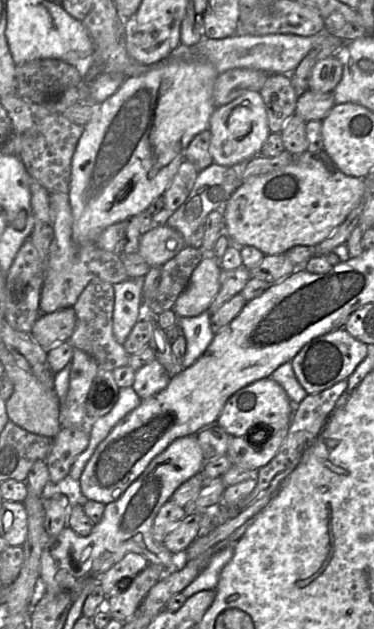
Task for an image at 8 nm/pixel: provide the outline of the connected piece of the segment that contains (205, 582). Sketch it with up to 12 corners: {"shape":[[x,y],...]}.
{"shape":[[235,544],[215,553],[208,566],[183,589],[189,598],[215,590],[223,567],[232,559]]}

